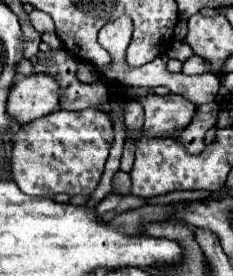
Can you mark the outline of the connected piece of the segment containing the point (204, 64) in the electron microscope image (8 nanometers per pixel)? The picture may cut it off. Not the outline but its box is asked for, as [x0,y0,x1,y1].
[183,55,211,75]

